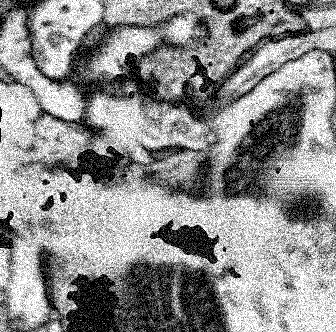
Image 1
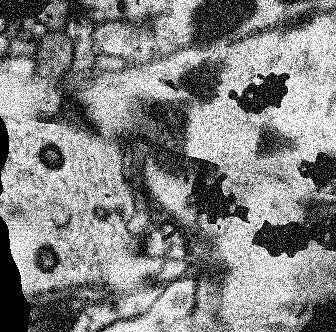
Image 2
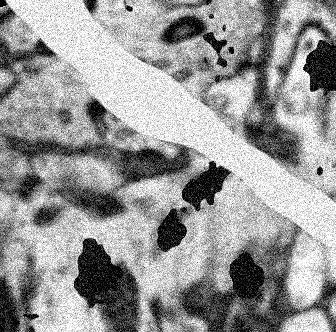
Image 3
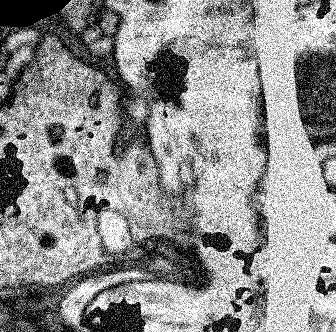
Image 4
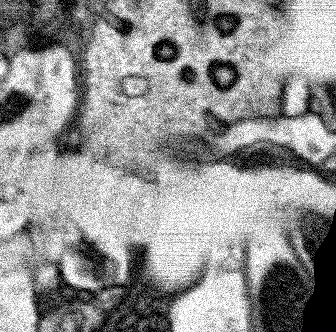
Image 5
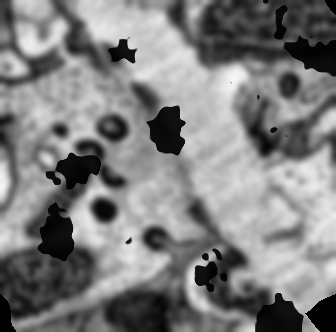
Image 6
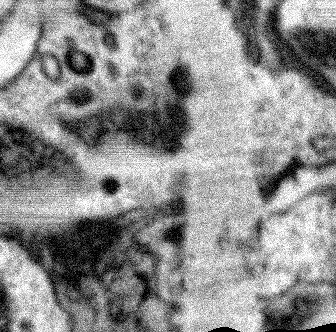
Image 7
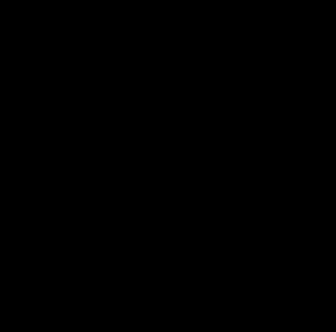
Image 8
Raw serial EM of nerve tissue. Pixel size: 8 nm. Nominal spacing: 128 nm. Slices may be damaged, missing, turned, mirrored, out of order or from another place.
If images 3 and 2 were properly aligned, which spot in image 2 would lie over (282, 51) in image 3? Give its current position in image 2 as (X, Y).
(135, 301)

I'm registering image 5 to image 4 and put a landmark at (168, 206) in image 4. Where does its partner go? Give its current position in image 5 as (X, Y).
(140, 140)

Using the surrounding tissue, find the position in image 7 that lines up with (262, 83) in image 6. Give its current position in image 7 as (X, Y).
(289, 116)

